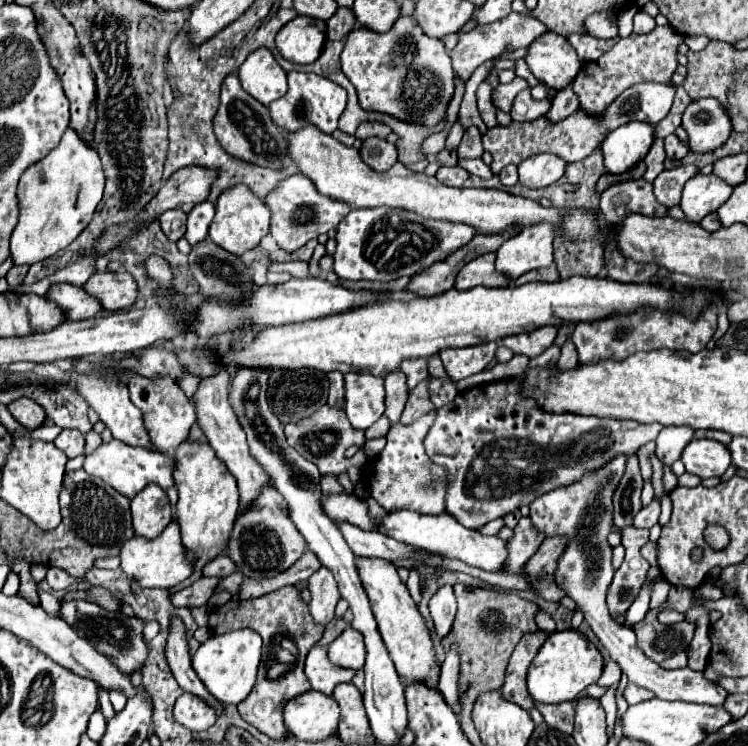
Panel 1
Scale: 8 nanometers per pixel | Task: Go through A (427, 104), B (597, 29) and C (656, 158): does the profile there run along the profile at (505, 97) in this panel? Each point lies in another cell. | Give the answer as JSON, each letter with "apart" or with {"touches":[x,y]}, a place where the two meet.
{"A":"apart","B":"apart","C":"apart"}

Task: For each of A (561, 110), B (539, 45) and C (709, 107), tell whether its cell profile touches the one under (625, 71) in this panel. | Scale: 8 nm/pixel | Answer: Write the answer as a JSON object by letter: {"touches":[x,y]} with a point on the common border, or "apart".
{"A":{"touches":[576,95]},"B":{"touches":[576,75]},"C":"apart"}

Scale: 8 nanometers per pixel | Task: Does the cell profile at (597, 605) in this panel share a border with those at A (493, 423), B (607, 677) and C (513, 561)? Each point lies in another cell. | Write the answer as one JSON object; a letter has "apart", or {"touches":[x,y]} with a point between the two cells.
{"A":{"touches":[577,480]},"B":{"touches":[618,665]},"C":{"touches":[536,527]}}

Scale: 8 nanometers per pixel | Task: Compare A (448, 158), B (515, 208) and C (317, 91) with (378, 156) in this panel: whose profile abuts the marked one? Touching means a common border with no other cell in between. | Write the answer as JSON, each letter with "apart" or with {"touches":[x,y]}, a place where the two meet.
{"A":"apart","B":{"touches":[374,168]},"C":"apart"}

